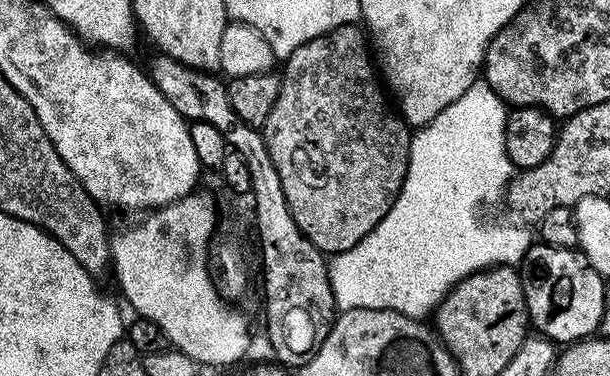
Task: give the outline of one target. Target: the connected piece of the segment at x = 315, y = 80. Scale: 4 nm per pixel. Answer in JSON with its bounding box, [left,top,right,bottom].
[261,24,412,254]

